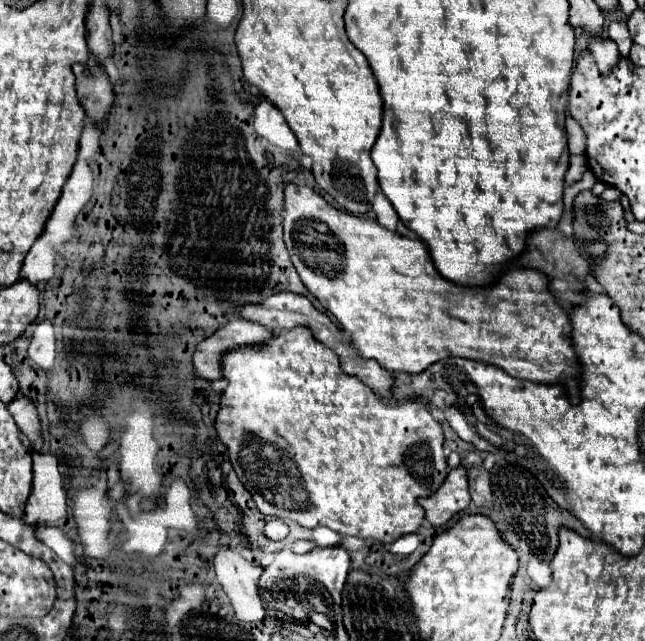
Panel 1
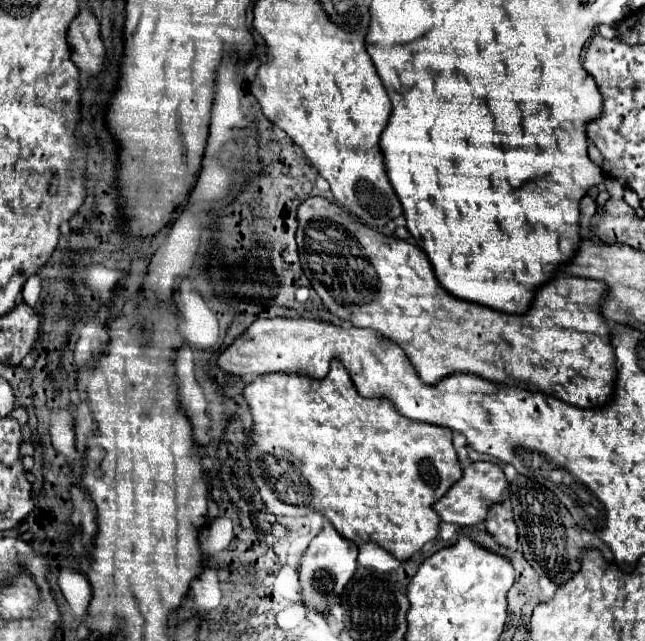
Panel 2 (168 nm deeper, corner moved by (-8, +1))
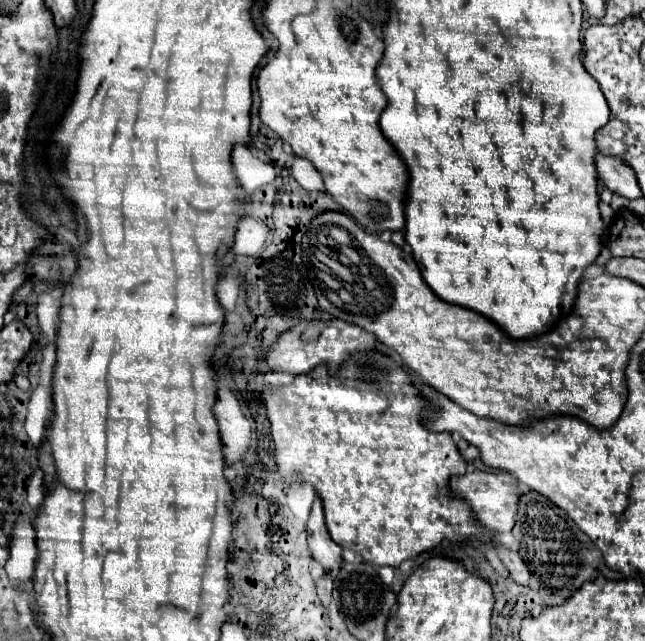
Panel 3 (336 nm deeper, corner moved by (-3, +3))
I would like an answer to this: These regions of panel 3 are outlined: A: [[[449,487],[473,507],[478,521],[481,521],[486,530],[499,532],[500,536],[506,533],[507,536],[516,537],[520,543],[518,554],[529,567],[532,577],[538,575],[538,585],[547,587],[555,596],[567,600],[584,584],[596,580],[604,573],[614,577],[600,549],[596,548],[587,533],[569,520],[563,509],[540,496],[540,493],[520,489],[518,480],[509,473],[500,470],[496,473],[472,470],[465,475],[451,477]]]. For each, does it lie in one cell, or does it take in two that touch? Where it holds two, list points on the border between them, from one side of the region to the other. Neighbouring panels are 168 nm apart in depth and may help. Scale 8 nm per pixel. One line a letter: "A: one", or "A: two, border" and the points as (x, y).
A: two, border (524, 490), (518, 500), (516, 520), (510, 534)

